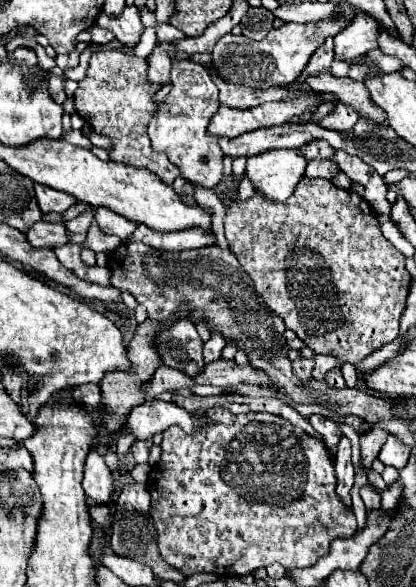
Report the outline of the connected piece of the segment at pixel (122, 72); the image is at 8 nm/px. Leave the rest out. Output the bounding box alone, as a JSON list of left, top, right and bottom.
[75,50,179,184]

